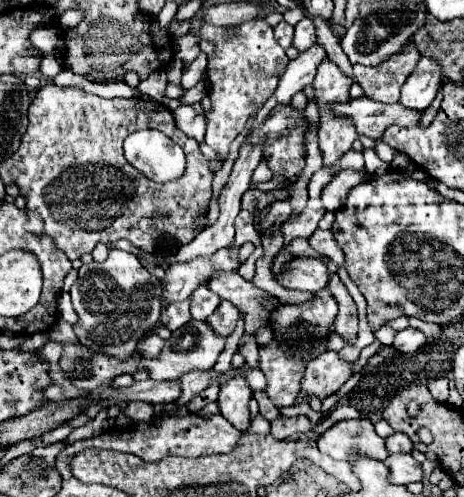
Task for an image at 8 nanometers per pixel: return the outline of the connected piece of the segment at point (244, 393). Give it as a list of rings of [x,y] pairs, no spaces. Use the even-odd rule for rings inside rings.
[[[232,369],[232,371],[236,371],[236,375],[220,385],[218,407],[220,407],[220,415],[226,417],[238,431],[244,433],[250,425],[248,403],[252,399],[252,389],[248,387],[246,375],[240,369]]]

